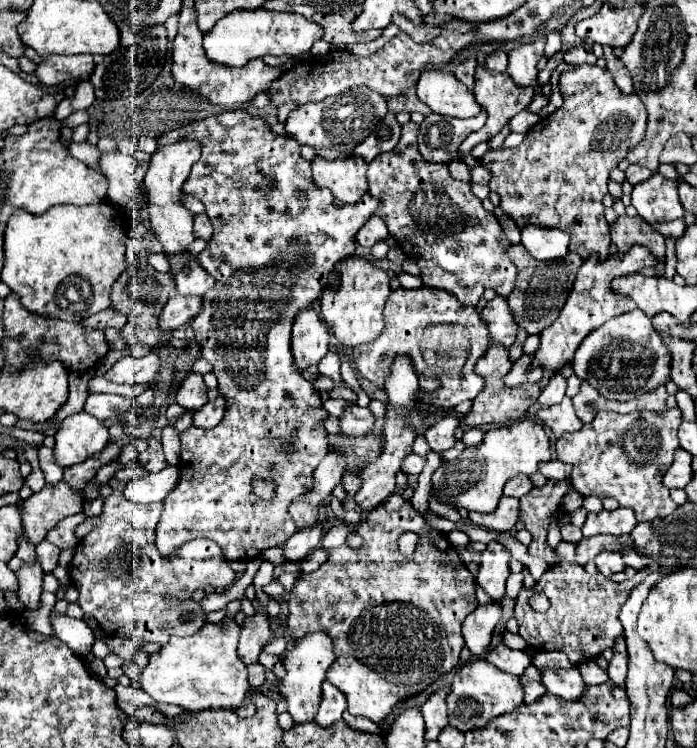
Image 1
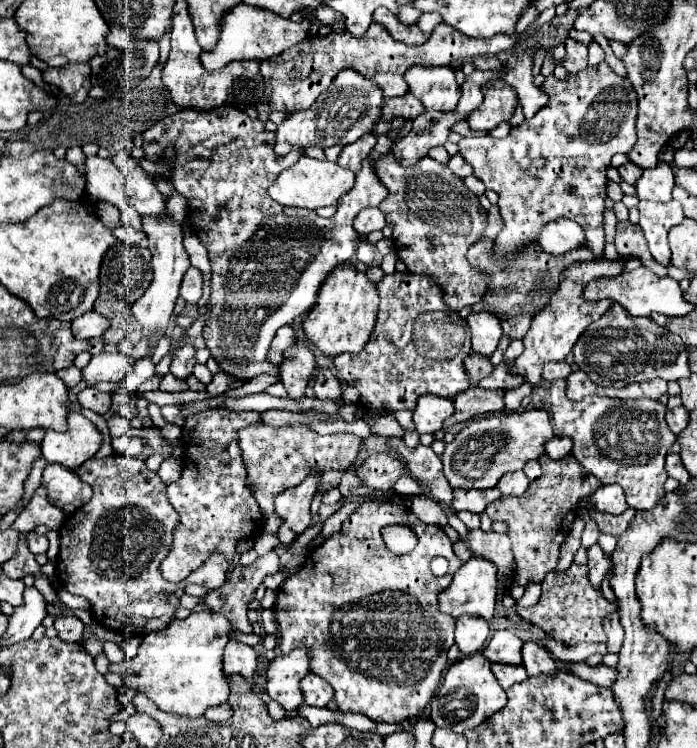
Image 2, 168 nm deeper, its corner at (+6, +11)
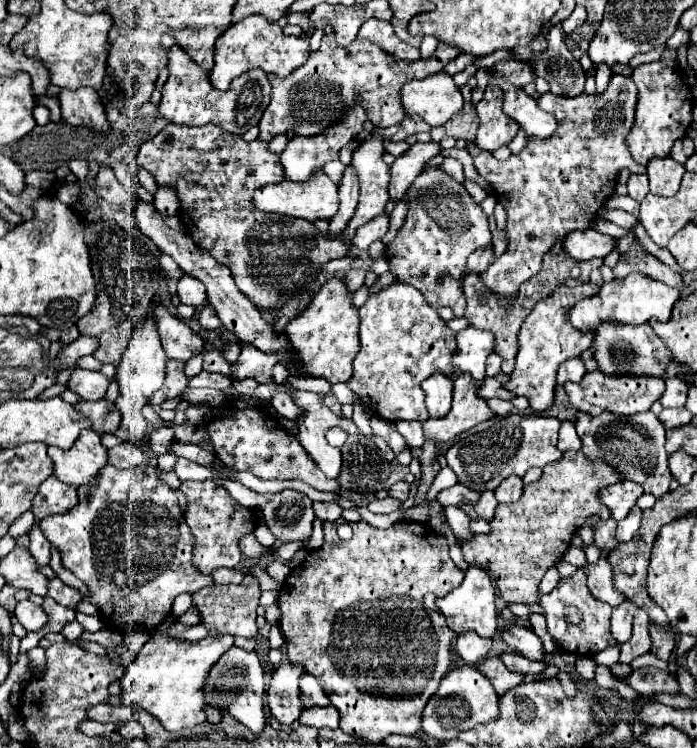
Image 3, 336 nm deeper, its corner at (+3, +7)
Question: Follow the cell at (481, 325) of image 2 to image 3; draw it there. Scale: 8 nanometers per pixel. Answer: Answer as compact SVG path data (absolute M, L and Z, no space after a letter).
M467 327L457 333L457 355L453 365L461 373L471 373L475 381L485 379L485 361L493 353L495 335L475 327Z

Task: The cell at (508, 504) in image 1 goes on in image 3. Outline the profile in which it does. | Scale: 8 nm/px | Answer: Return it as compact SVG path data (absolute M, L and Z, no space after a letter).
M457 483L457 485L449 487L449 489L443 489L437 495L437 499L439 499L439 503L443 507L447 507L447 505L459 505L459 503L475 505L479 501L479 493L473 491L473 489L469 489L469 487L465 487L463 483Z

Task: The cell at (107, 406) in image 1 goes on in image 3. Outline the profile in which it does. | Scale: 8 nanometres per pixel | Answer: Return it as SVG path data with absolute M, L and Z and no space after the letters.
M99 399L99 401L79 401L75 405L75 409L81 411L85 417L89 417L93 421L93 425L95 425L93 431L97 431L99 435L117 429L119 423L121 423L119 409L113 403L105 401L105 399Z

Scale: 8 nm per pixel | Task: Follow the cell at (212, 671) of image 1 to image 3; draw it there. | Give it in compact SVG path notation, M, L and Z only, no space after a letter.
M167 633L151 635L151 639L139 651L137 659L127 667L125 677L121 681L123 703L125 705L139 703L145 711L159 717L167 731L181 731L207 721L205 715L207 691L203 685L217 659L234 645L232 635L203 637L201 641L195 643L175 639L177 637L171 637Z

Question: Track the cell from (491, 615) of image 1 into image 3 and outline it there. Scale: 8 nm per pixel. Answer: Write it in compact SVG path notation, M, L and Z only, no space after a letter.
M467 631L457 637L455 647L467 665L479 665L491 649L491 639L483 639L473 631Z

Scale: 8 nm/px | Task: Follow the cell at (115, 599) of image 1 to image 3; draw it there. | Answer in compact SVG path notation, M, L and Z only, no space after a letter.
M143 463L135 469L115 469L113 465L105 465L95 481L95 485L79 487L79 505L75 509L65 515L45 517L39 527L43 535L61 551L63 567L87 585L89 595L85 595L85 601L97 605L103 621L109 621L111 617L113 631L139 631L153 635L157 627L167 621L177 595L199 591L201 587L211 585L213 577L201 575L191 565L187 549L181 553L181 533L189 533L189 529L183 521L183 511L179 509L175 495L169 485L157 479L151 463Z

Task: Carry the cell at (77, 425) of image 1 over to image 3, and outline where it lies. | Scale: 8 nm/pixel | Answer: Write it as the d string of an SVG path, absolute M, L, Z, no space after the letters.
M83 429L81 435L79 435L79 439L73 443L71 449L63 451L59 447L49 447L47 453L49 453L51 461L53 461L53 469L55 469L53 473L55 473L55 477L59 481L75 485L75 487L95 483L95 477L97 477L99 469L107 465L107 449L101 445L101 439L99 439L99 435L93 429Z

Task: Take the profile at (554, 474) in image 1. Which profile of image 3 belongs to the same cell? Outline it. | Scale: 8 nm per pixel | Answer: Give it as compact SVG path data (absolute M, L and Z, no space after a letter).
M563 421L561 423L561 431L559 431L559 443L557 447L565 453L565 451L579 451L581 449L581 439L575 433L575 425L571 421Z

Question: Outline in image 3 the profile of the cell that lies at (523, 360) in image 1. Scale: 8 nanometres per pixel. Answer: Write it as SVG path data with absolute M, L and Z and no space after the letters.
M485 377L483 381L483 387L479 391L479 395L483 399L491 399L491 397L499 397L499 399L513 399L515 395L513 393L507 393L507 389L493 377Z

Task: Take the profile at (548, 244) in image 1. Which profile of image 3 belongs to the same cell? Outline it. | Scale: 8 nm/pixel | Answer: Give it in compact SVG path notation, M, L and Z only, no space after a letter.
M595 229L571 231L563 239L563 251L573 261L581 263L581 261L589 261L595 257L605 257L609 251L615 249L615 243L617 243L615 237L603 235Z

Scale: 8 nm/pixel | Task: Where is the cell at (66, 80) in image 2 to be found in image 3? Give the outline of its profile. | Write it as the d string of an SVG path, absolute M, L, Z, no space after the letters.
M79 87L75 91L61 89L57 99L61 103L63 119L67 123L71 123L71 125L89 125L97 131L107 129L105 107L103 107L95 89L91 89L91 87Z

